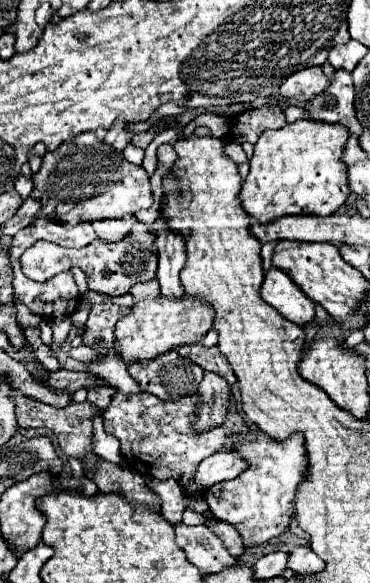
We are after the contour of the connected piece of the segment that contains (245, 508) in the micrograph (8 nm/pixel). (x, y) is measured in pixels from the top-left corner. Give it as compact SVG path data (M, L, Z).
M255 431L251 441L237 441L233 451L237 451L247 461L247 469L239 477L223 481L219 495L207 491L205 499L215 519L229 521L237 527L245 547L261 545L273 537L279 537L295 513L295 489L307 469L303 433L293 433L287 439L273 439L263 431Z

